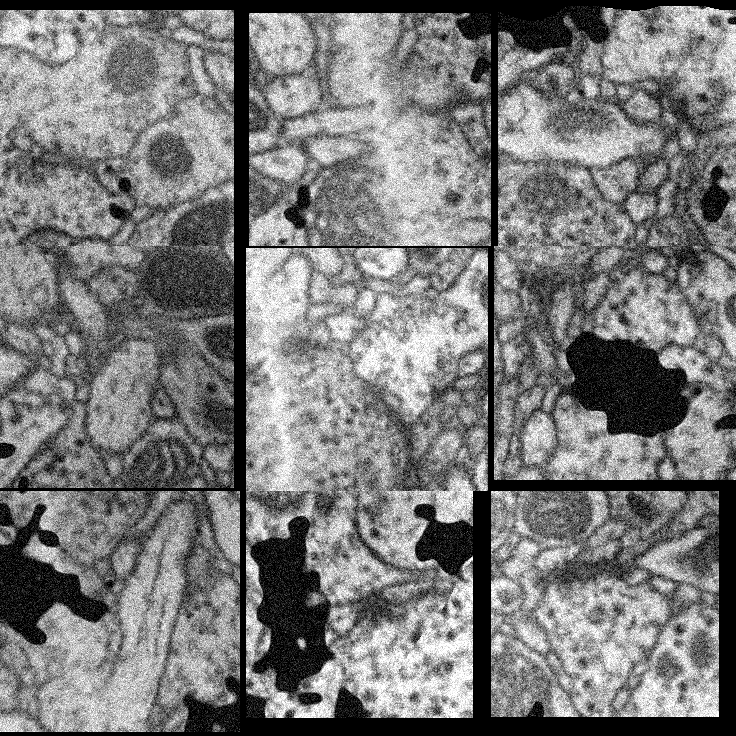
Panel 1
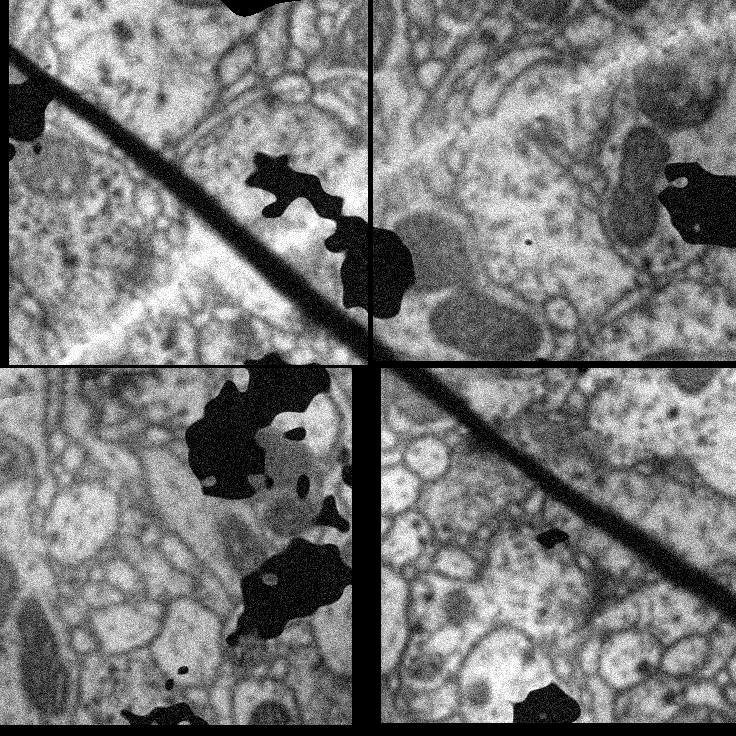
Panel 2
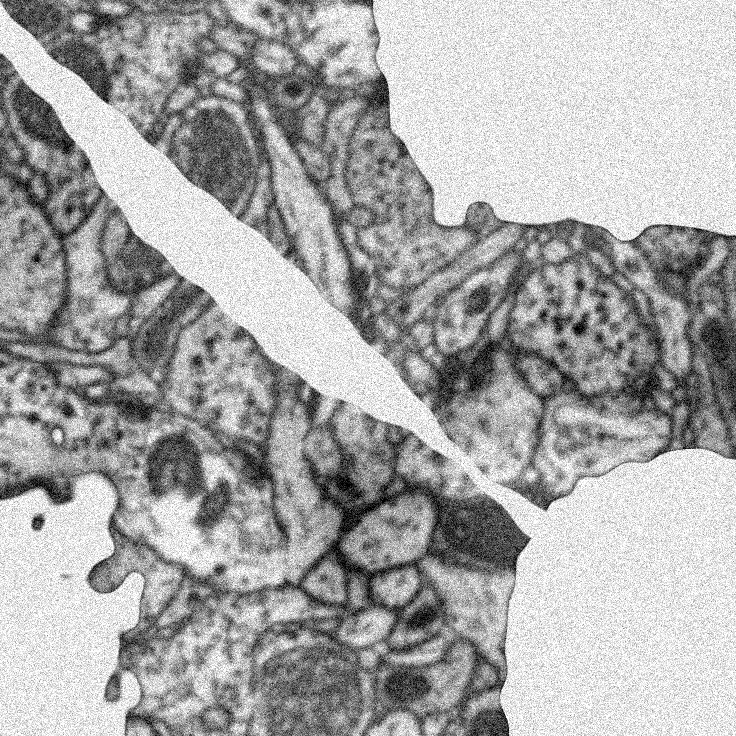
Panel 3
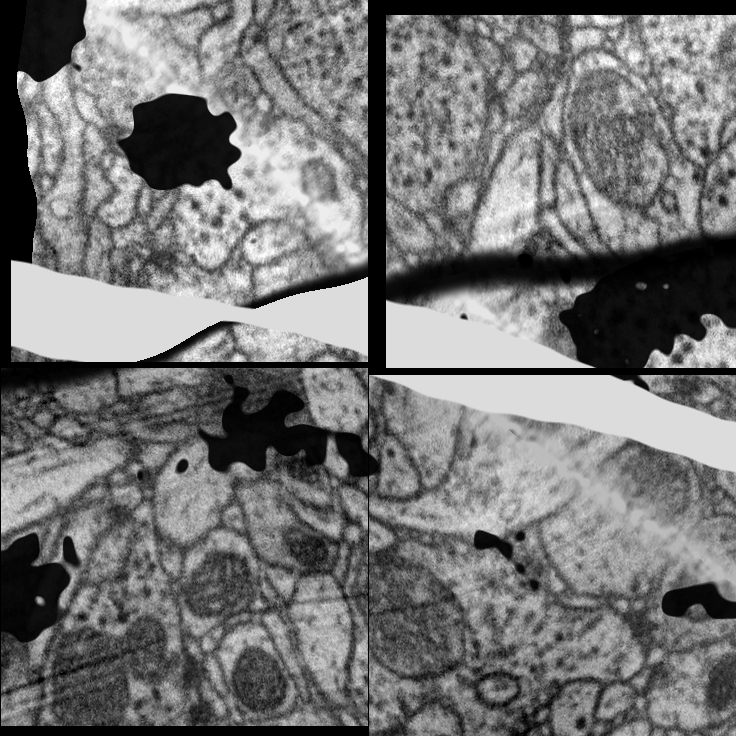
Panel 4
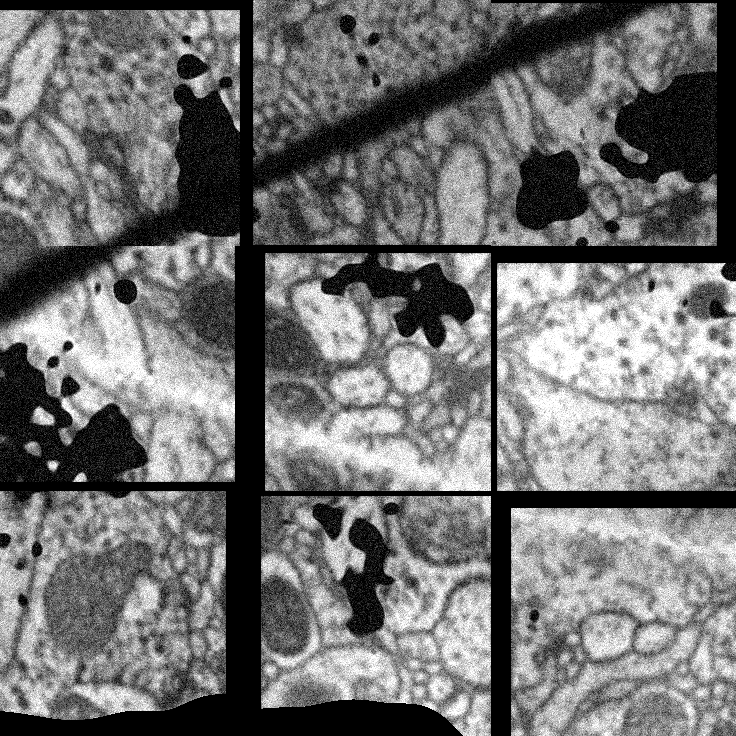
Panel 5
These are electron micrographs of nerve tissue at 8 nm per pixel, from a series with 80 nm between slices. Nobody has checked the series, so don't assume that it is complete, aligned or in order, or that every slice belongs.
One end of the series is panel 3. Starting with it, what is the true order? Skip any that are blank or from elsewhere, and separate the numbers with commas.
3, 4, 1, 5, 2

